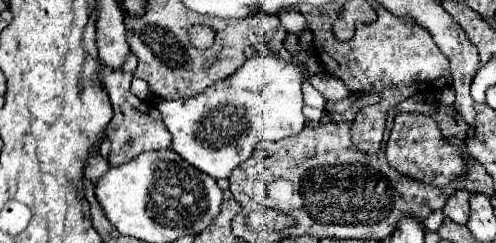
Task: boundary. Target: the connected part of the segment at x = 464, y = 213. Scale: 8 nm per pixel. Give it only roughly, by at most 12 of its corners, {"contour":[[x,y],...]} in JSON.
{"contour":[[455,190],[443,214],[457,224],[469,218],[469,192]]}

